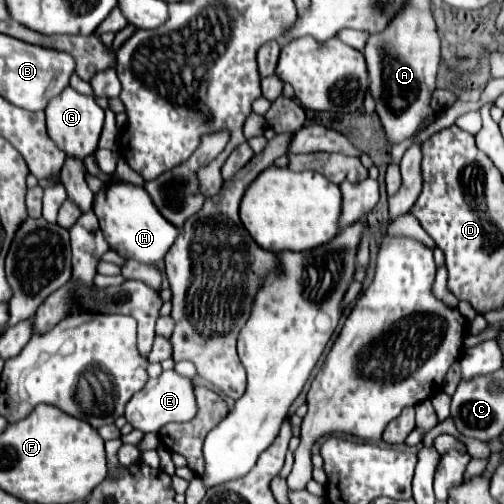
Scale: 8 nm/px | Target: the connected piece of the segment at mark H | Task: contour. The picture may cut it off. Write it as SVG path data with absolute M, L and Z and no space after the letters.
M112 182L108 190L98 192L94 198L94 212L98 216L106 242L110 244L110 248L114 242L114 248L126 260L160 264L180 234L176 226L172 226L164 216L158 214L146 190L130 182Z

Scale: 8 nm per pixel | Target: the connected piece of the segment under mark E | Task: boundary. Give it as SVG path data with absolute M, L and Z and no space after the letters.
M174 370L162 372L158 378L148 380L146 386L136 392L130 402L126 404L126 420L132 424L136 430L142 432L158 432L164 424L168 422L188 422L190 418L196 416L196 400L194 400L194 386L188 378L176 374Z

